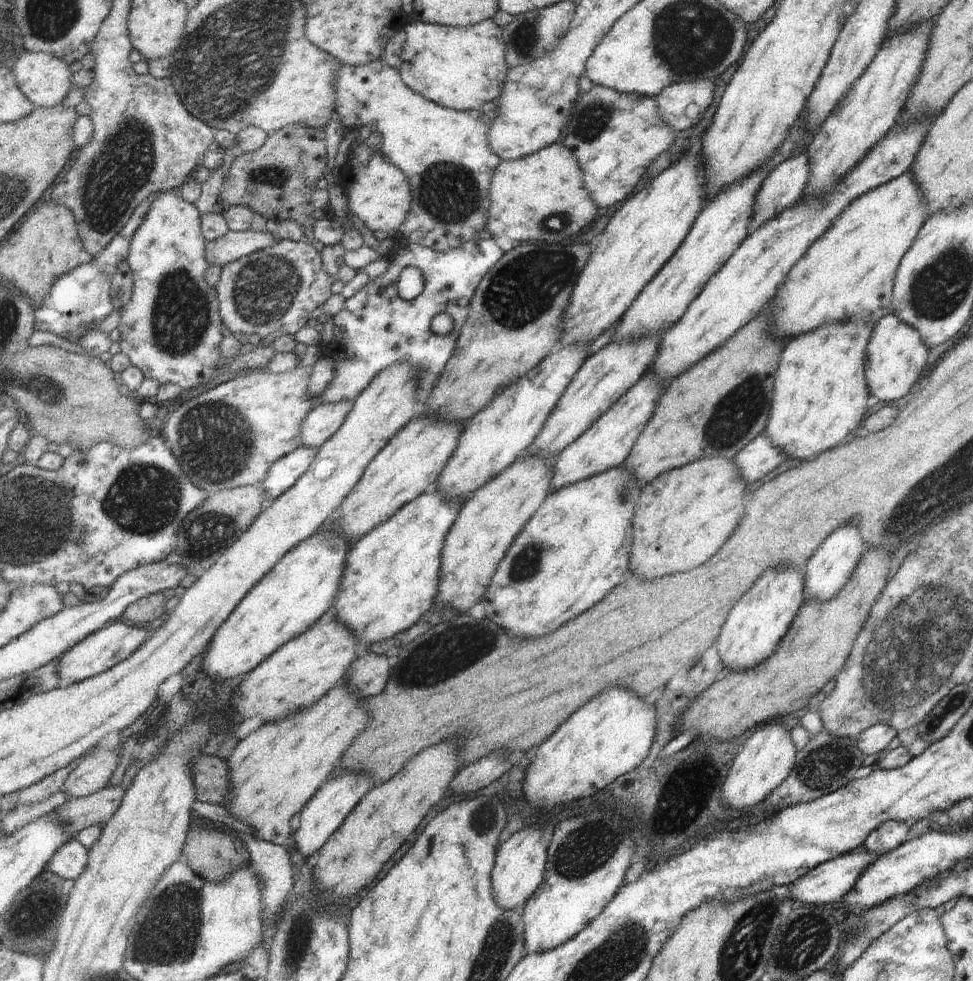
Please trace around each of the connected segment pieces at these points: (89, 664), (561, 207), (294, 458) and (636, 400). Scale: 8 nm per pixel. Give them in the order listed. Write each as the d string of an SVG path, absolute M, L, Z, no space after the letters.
M118 622L108 624L103 630L95 632L83 642L75 644L69 652L60 656L59 664L61 664L63 685L89 680L111 670L117 664L131 658L143 644L148 642L152 635L143 628L137 628L137 626L127 626L127 624Z
M555 143L553 146L543 148L539 152L520 158L519 160L502 160L501 166L497 168L497 174L493 176L492 182L492 207L489 208L489 224L487 230L495 237L507 236L517 242L563 242L583 230L583 226L596 220L603 212L597 202L593 200L592 194L585 186L584 170L576 153L564 143Z
M302 446L273 464L267 480L262 482L265 492L269 492L269 499L279 498L289 488L295 486L299 479L309 472L319 451L320 448L317 447Z
M655 370L643 375L643 378L629 392L625 393L623 399L619 400L609 412L605 412L605 416L601 416L597 424L593 424L593 428L590 428L579 440L575 440L569 448L559 454L555 460L551 493L559 492L561 488L569 488L572 484L621 467L632 454L633 446L640 438L641 432L652 419L667 386Z

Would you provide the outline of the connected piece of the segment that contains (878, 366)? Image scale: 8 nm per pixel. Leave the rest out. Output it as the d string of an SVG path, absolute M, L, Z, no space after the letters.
M889 314L875 321L869 334L869 340L865 344L864 375L870 399L893 402L905 396L907 392L913 391L917 376L925 368L927 353L928 348L917 336L917 330L909 328L907 324L897 320L896 316Z

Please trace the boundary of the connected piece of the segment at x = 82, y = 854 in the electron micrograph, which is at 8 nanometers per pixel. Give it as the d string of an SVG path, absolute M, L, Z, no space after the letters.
M73 837L65 844L61 844L61 848L57 848L57 852L53 854L52 860L49 860L46 870L54 872L65 880L71 878L76 881L85 872L88 860L88 848L83 846L79 839Z

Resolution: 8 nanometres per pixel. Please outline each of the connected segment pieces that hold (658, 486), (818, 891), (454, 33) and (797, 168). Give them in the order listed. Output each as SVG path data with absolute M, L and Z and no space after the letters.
M700 458L683 468L665 472L653 484L647 484L643 488L633 518L633 551L629 560L631 573L645 580L686 573L707 562L723 547L723 542L740 524L748 496L744 480L741 480L735 468L732 459Z
M859 846L843 856L828 860L808 870L799 880L793 880L793 884L787 886L787 894L783 898L793 898L801 904L835 902L853 886L853 880L857 880L857 876L861 874L861 868L867 868L875 859L869 852L865 852L862 846Z
M495 20L467 28L446 27L422 21L404 27L407 40L403 49L400 73L417 94L458 111L479 111L483 104L497 100L505 92L509 65L504 27Z
M805 154L786 158L769 170L757 188L748 234L757 232L761 224L765 224L775 214L783 212L800 199L807 182L807 174L809 164Z

